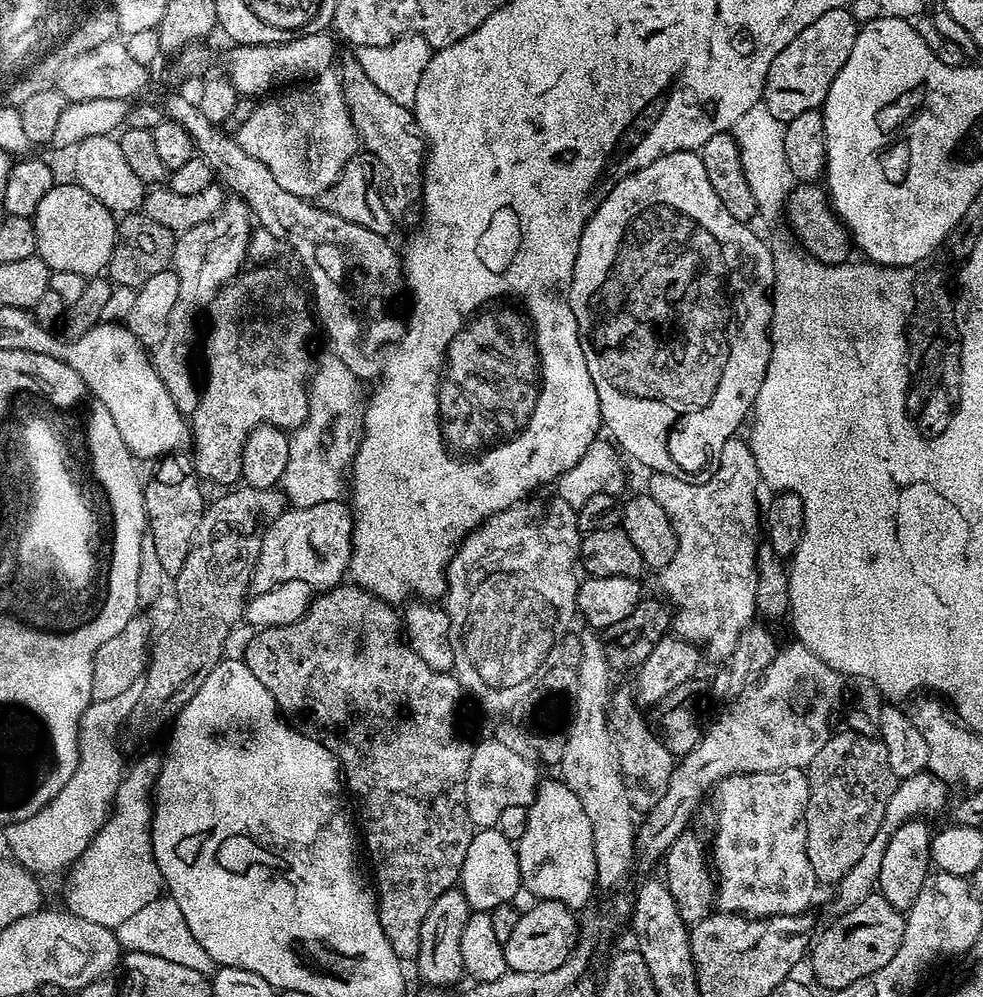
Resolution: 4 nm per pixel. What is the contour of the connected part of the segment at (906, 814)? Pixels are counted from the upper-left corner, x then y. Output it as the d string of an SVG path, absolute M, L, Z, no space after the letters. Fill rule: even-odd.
M925 771L903 777L897 783L894 794L888 796L882 824L880 824L877 833L871 838L870 843L866 845L862 858L858 858L858 862L854 862L851 870L841 878L839 884L835 885L837 909L847 910L858 906L858 902L862 902L862 898L866 898L871 892L877 891L880 883L883 855L895 830L910 819L917 819L938 811L946 802L946 790L948 790L948 786L945 781Z

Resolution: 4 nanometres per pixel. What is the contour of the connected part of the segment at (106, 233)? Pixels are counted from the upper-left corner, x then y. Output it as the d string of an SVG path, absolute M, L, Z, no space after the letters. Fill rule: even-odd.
M53 183L46 198L38 202L34 219L38 234L36 255L41 256L53 272L70 270L73 274L96 278L107 269L116 241L117 217L78 183Z

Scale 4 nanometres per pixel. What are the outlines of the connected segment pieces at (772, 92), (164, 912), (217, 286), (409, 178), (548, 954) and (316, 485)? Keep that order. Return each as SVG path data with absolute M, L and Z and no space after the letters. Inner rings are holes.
M831 8L822 18L810 22L810 26L770 62L762 97L770 114L787 122L798 118L798 114L823 109L830 82L838 78L838 70L846 66L846 58L850 58L850 50L854 50L857 31L858 23L848 8Z
M167 894L160 895L154 902L149 902L122 922L115 929L115 934L119 938L121 947L127 951L155 954L160 958L169 959L170 962L188 966L190 970L198 970L199 973L207 976L215 971L216 965L213 959L192 934L182 910L178 907L178 902Z
M228 198L225 199L222 210L218 210L210 222L202 222L202 226L194 226L179 233L176 241L171 267L178 274L180 283L178 302L174 302L174 310L170 310L166 334L162 342L156 345L151 357L162 386L166 386L174 406L185 418L191 417L200 401L198 384L192 381L192 368L188 365L188 359L192 356L191 340L196 336L196 315L199 312L201 315L220 293L220 289L240 275L245 267L244 259L248 256L252 228L254 229L254 217L247 204L239 198Z
M348 54L344 61L339 61L338 75L359 143L363 151L369 152L376 159L377 165L386 177L380 189L382 202L386 202L386 210L390 210L392 217L400 218L415 204L417 207L422 200L426 141L413 109L398 106L394 98L382 94L382 90L378 90L378 86L374 86L374 82L366 78L366 70L362 70L355 55Z
M538 900L534 910L520 914L510 938L506 938L504 943L506 962L513 972L538 974L558 970L558 966L562 966L562 962L566 962L566 958L570 958L570 954L576 949L577 939L577 913L562 902Z
M330 348L318 352L308 385L308 419L289 435L289 457L279 485L291 507L339 500L363 436L364 393L361 381L348 382L351 365Z

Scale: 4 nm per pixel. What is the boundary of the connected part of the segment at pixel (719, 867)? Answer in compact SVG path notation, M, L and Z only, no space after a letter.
M787 768L773 772L741 772L738 776L728 776L719 781L711 789L712 812L716 815L716 829L710 840L710 864L715 872L716 898L715 907L722 912L738 912L746 916L797 916L805 913L816 896L818 881L814 874L814 866L810 866L810 858L806 854L806 806L808 805L808 773L802 768Z

